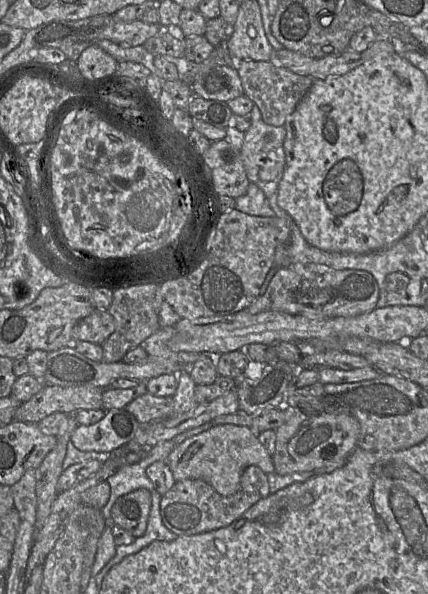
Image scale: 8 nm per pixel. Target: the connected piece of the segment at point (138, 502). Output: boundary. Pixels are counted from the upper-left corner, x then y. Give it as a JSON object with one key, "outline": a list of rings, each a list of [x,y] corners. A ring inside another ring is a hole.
{"outline":[[[137,489],[125,494],[112,507],[111,517],[116,525],[135,538],[145,534],[151,510],[151,493]]]}

